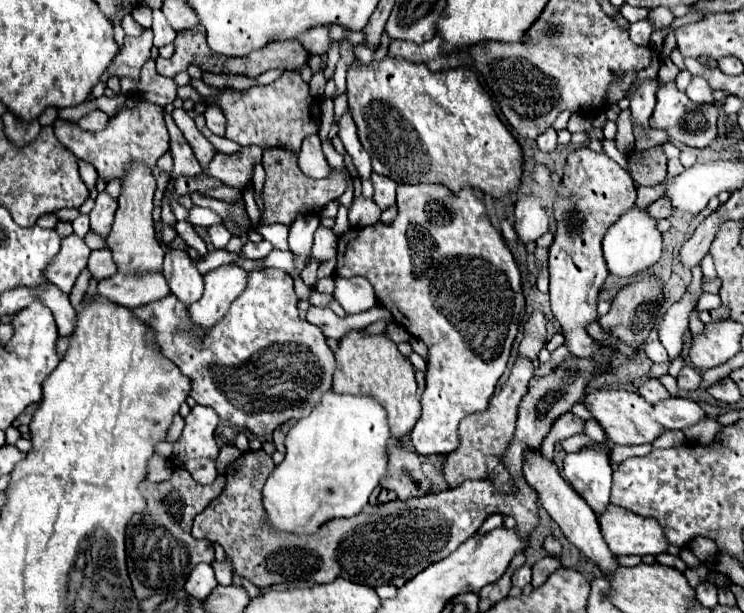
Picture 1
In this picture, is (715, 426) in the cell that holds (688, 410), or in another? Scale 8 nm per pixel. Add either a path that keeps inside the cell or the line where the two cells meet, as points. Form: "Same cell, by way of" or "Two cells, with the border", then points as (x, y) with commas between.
Two cells, with the border (683, 431), (686, 428), (691, 428), (692, 426), (699, 424), (700, 422), (706, 421), (709, 418), (709, 415)

